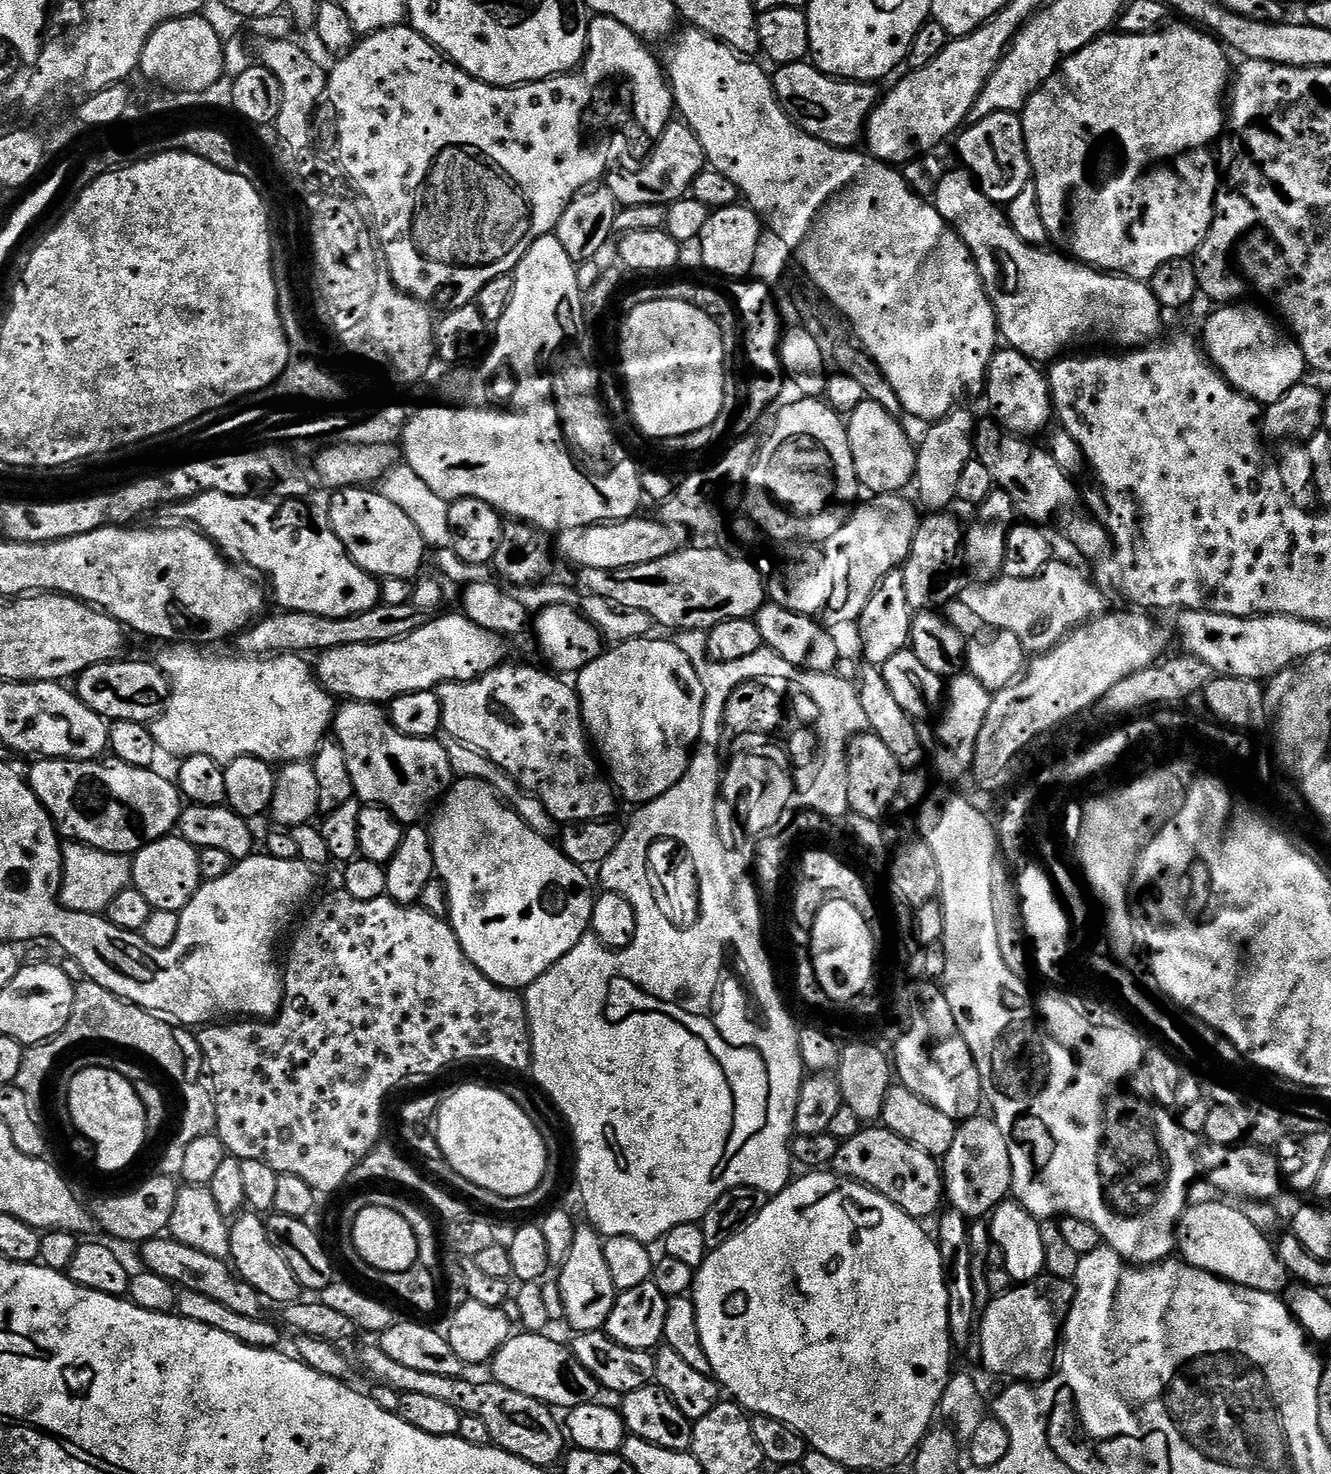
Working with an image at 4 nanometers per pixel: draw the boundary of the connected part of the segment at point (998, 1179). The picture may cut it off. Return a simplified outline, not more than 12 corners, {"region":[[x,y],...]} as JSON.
{"region":[[995,1119],[957,1127],[942,1157],[951,1211],[987,1217],[1012,1191]]}

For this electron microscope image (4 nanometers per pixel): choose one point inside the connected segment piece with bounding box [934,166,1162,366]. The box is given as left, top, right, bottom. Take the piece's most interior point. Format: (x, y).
(1044, 302)

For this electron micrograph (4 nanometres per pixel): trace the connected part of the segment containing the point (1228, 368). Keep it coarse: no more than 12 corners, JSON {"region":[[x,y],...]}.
{"region":[[1217,307],[1202,347],[1237,392],[1267,406],[1305,379],[1267,311]]}

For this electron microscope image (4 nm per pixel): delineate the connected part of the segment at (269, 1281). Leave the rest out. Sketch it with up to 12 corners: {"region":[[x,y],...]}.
{"region":[[264,1220],[231,1221],[230,1264],[265,1301],[301,1299],[298,1278]]}

